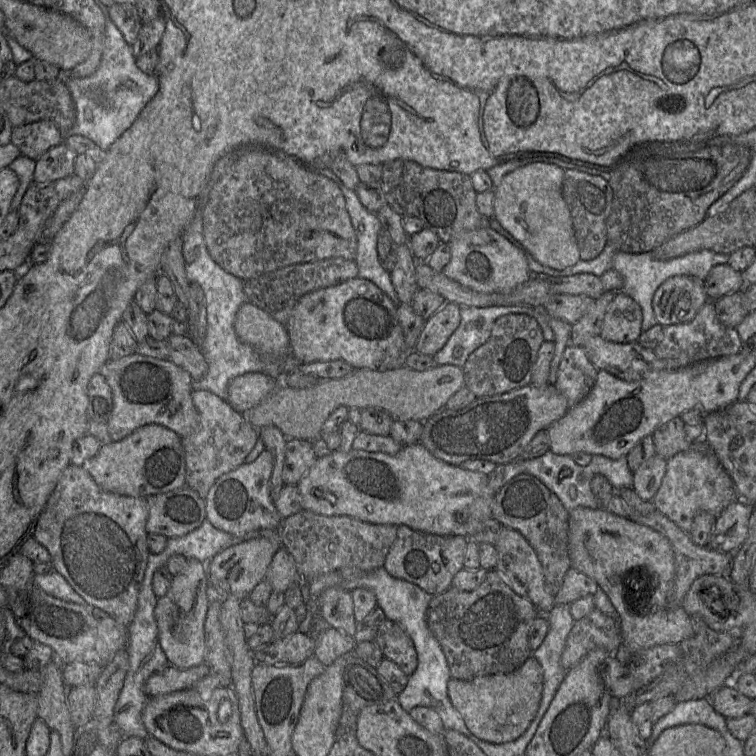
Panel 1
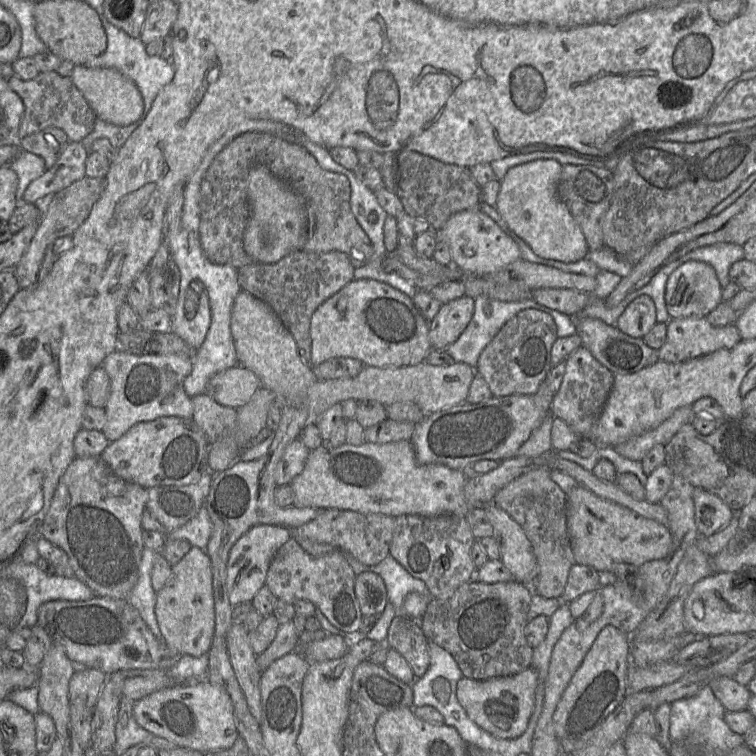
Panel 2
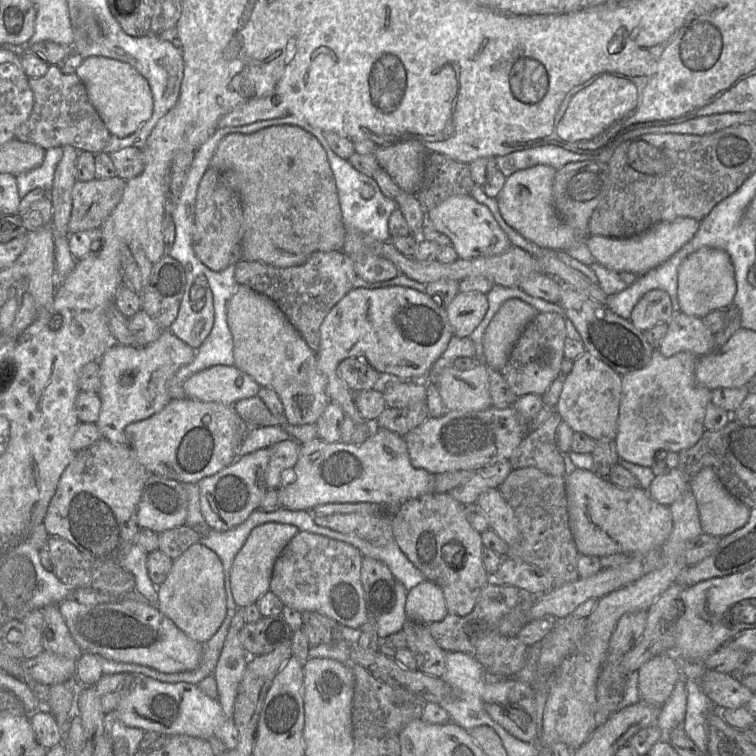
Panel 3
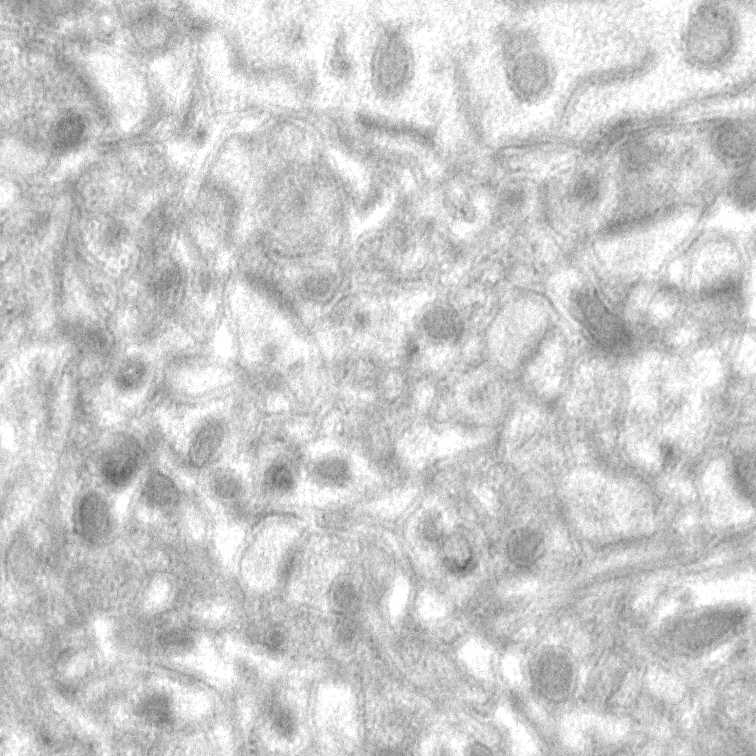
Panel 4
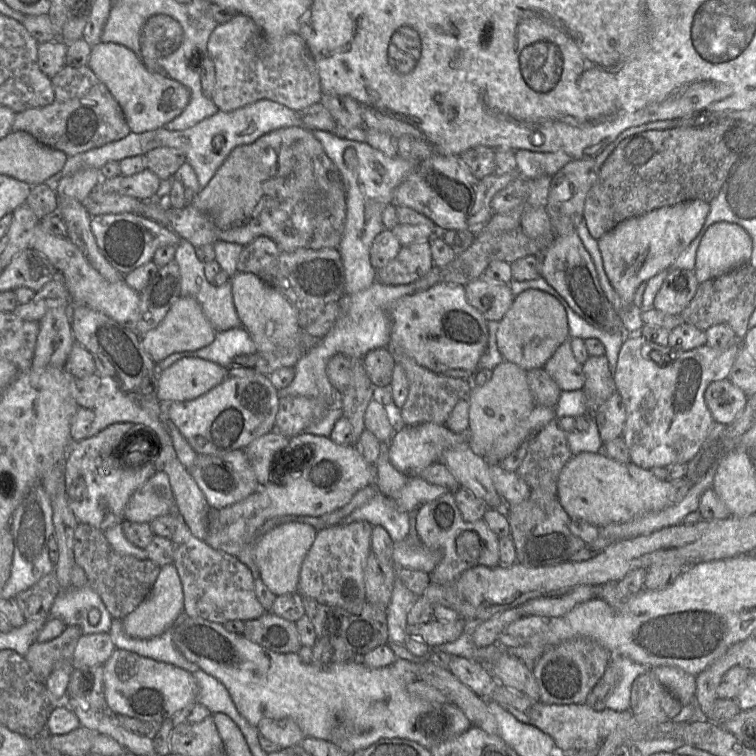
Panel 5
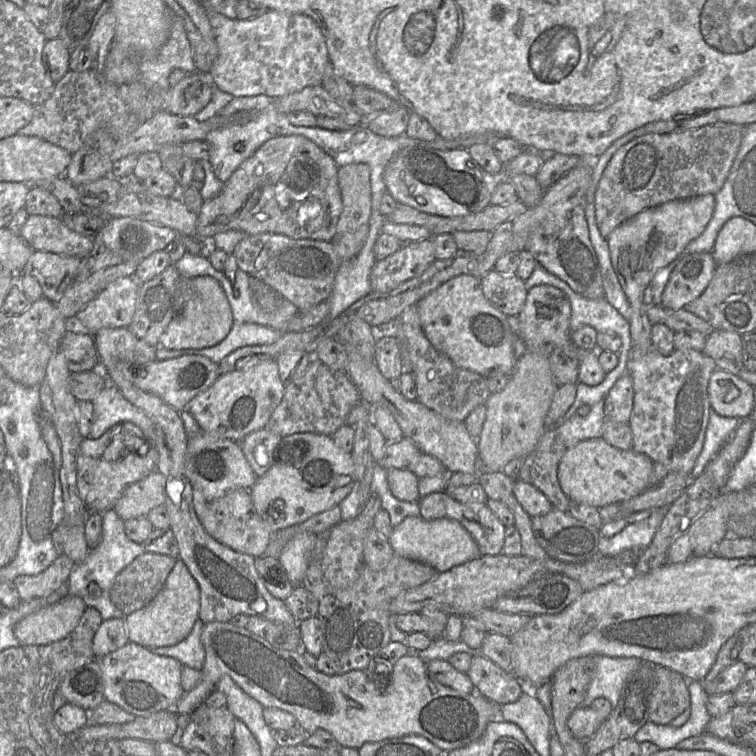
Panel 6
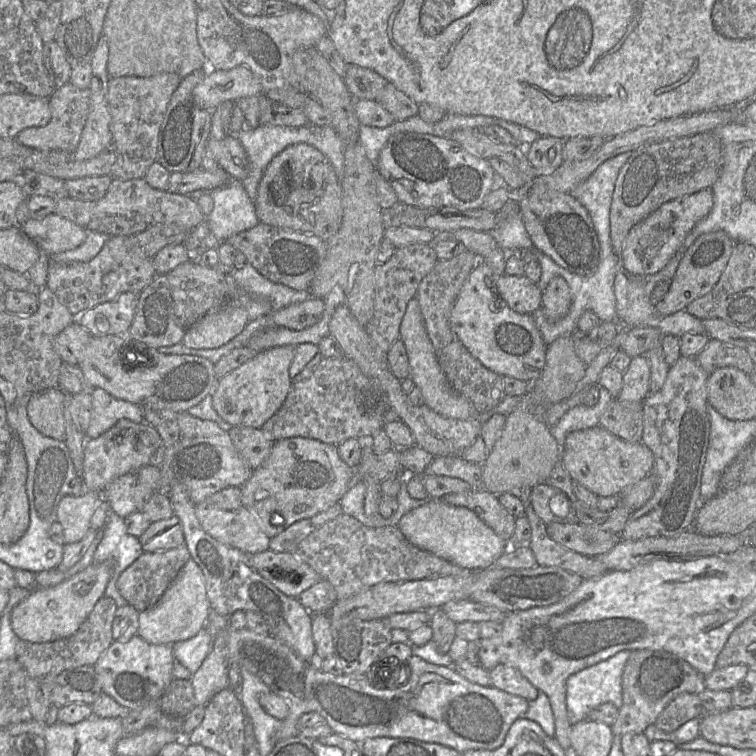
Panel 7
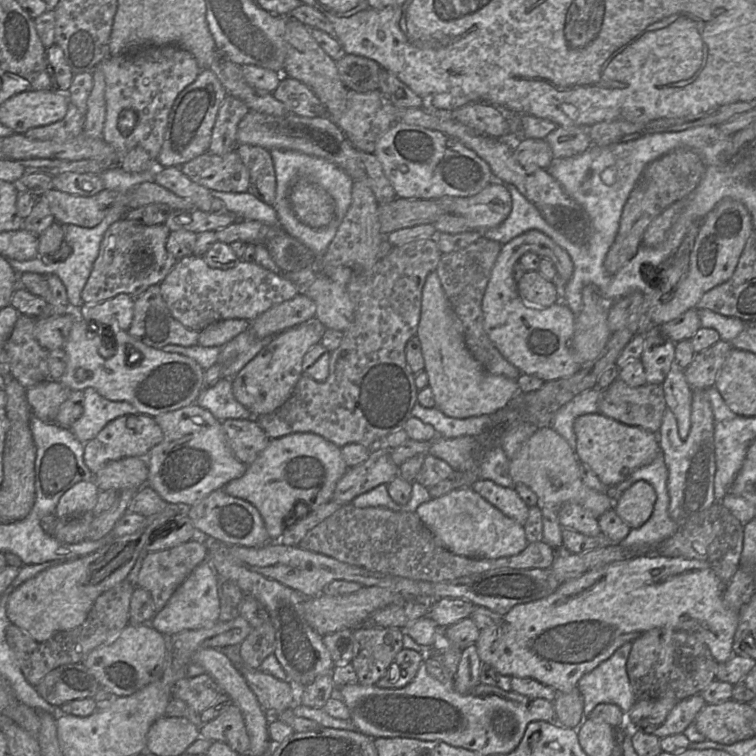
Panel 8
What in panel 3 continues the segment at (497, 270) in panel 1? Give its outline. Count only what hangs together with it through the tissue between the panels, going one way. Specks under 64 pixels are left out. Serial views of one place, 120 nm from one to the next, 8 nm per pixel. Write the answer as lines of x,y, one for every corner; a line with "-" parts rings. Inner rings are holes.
470,194
445,199
426,213
426,222
450,238
460,259
495,256
511,246
507,234
501,229
490,209
477,202

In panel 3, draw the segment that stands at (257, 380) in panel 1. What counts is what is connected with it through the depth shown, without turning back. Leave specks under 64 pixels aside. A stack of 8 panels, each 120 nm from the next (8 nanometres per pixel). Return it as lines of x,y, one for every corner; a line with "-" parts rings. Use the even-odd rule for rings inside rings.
215,365
191,375
184,382
183,389
187,396
186,398
234,406
241,399
257,396
260,386
254,379
235,365

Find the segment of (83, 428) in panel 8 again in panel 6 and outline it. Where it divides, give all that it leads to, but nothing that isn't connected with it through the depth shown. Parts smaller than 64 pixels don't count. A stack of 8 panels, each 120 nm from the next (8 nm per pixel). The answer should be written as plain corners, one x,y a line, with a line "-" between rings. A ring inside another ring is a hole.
107,384
94,398
94,422
88,437
97,439
108,429
122,422
131,422
141,431
144,424
156,423
144,411
134,406
113,385

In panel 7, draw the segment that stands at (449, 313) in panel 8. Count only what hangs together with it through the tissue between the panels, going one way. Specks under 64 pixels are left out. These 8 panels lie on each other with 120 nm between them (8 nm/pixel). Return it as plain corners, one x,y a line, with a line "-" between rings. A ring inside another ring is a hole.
416,296
407,305
400,324
399,339
404,343
406,348
409,361
409,376
414,384
421,389
425,404
436,413
448,418
460,420
478,419
478,412
472,402
455,392
444,375
425,329

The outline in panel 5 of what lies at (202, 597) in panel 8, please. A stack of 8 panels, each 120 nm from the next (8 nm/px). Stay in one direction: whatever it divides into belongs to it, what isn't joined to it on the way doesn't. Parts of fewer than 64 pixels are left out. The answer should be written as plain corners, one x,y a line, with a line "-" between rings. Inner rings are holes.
174,563
161,567
157,580
147,598
128,616
122,619
125,632
138,639
149,639
163,634
171,628
183,613
184,596
182,583

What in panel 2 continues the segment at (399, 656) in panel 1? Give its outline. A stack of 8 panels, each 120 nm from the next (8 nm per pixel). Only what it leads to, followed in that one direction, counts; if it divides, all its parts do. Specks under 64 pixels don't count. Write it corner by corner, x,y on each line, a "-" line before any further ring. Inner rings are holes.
397,614
389,626
386,643
406,659
416,678
427,672
430,665
428,639
417,620

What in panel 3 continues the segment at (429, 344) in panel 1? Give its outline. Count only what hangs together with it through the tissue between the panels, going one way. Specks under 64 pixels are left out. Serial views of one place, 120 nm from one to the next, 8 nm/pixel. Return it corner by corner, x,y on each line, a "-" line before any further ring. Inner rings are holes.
459,292
446,308
454,336
469,336
483,320
488,308
486,294

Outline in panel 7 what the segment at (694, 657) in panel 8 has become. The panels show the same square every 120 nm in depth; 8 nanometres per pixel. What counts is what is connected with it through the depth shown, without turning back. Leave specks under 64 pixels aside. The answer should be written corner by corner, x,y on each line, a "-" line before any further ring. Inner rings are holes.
649,649
631,651
623,670
623,702
617,719
611,726
613,734
622,737
627,733
644,733
678,695
703,692
706,689
705,679
703,674
673,653

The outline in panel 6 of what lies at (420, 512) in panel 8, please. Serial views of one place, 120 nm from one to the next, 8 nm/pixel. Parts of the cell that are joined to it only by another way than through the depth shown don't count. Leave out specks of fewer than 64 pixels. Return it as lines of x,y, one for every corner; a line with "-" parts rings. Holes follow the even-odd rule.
420,516
406,517
393,528
389,541
396,555
426,563
438,572
450,570
481,556
479,547
468,530
457,520
449,518
427,521

